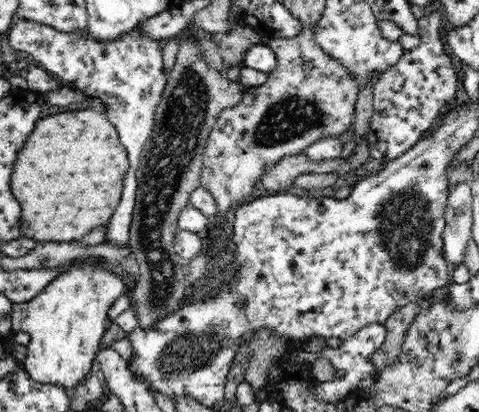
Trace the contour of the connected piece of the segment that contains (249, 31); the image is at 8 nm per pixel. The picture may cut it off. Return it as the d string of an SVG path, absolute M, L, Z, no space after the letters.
M239 20L231 33L228 34L208 34L206 38L213 39L218 48L220 48L220 56L224 60L224 67L220 72L224 72L224 77L230 67L241 65L243 55L246 49L250 49L251 45L260 44L261 37L249 25L245 25Z

